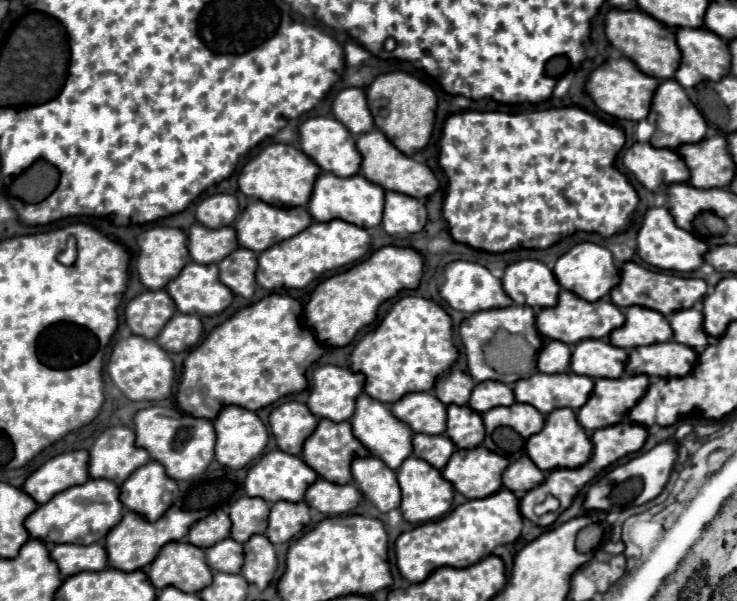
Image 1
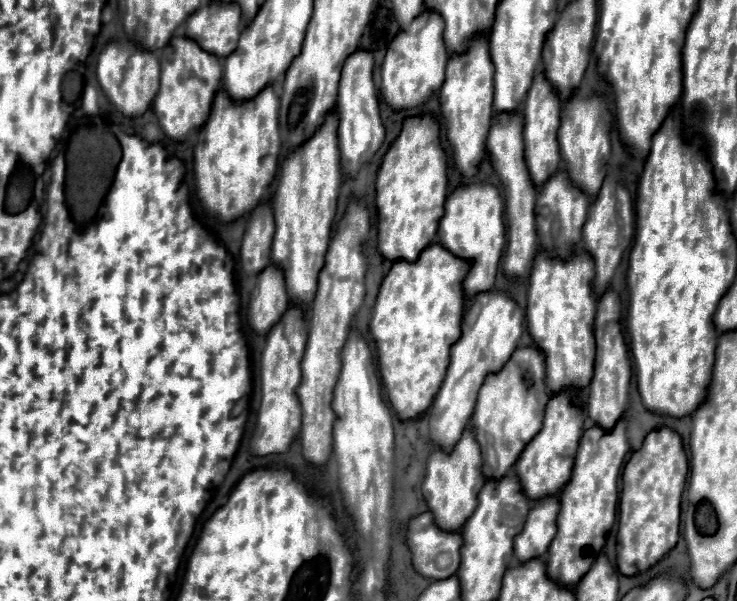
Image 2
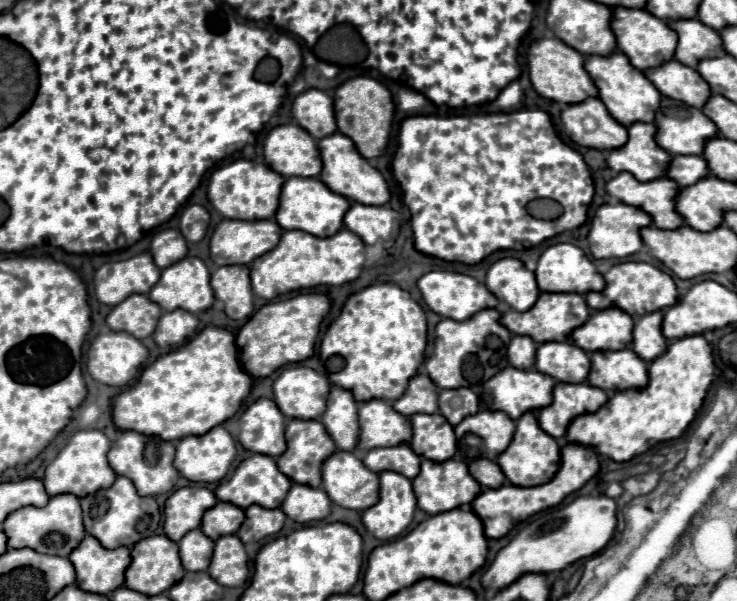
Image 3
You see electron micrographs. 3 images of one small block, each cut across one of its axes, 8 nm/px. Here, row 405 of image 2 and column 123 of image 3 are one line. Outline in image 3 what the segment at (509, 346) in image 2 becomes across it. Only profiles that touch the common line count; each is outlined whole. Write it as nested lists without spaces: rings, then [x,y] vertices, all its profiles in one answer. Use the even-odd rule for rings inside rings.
[[[122,432],[120,438],[112,444],[108,452],[108,464],[118,476],[128,476],[136,484],[136,492],[140,496],[158,496],[170,492],[178,480],[178,470],[172,466],[174,446],[158,436],[144,436],[138,432]]]

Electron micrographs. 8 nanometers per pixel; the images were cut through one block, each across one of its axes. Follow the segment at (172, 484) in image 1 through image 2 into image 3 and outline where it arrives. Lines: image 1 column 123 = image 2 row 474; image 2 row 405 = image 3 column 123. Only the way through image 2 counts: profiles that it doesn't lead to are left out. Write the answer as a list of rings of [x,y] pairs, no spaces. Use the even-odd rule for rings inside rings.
[[[118,476],[110,488],[82,498],[80,504],[86,534],[94,536],[104,548],[132,548],[138,540],[152,536],[160,526],[160,510],[156,500],[150,496],[138,496],[132,480],[126,476]]]

